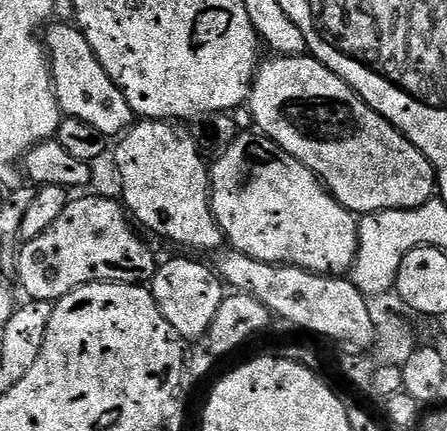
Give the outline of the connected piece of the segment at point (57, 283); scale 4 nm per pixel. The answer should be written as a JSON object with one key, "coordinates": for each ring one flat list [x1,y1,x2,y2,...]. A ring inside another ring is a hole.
{"coordinates":[[114,198,67,201,64,212,40,236,21,243,16,254,16,279,27,299,55,303,77,286,93,282,149,283,158,270,159,259,154,259,149,244,137,234,125,205]]}

